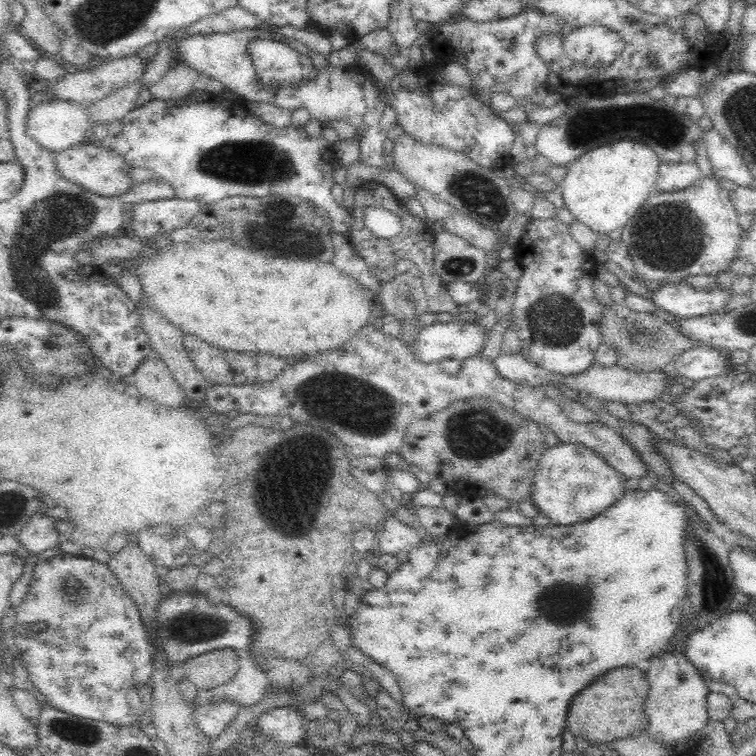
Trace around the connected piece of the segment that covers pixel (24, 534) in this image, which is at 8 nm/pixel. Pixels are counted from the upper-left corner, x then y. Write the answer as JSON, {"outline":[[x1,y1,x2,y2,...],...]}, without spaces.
{"outline":[[42,510,29,516,26,526,16,534,16,537,29,554,39,553,57,546,62,540,62,534,58,533,56,524,58,519,44,515]]}

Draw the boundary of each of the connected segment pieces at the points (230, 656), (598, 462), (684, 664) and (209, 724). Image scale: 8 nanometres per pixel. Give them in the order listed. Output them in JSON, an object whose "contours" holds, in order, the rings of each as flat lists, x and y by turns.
{"contours":[[[233,649,212,650,190,658,182,664,184,680,198,689,212,689,230,682,239,672,238,652]],[[556,443,542,453,534,470,529,496,540,509,541,521,558,526,591,519,612,506,626,493,627,476,616,471,604,458,580,443]],[[666,654,664,658,654,658,648,668,648,683,650,694,644,702,644,713,648,717,645,734,667,748,697,738,710,719,706,698,715,686,699,673,684,654]],[[218,699,194,708,193,717,196,718,198,728,205,732,207,738,214,741,236,718,238,710,240,710,240,705,237,702]]]}

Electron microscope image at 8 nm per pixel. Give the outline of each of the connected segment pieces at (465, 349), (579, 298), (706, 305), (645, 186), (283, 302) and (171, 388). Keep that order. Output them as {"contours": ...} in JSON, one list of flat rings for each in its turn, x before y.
{"contours":[[[435,321,416,334,416,342,412,342,408,350,424,363,439,363,446,359,464,361,482,351,486,332,482,322]],[[556,217,548,220,530,219,524,226,519,242,516,245,516,259,518,259,523,273,516,281,513,308,511,310,512,328,524,341,525,357,538,366,556,374,571,375,584,372,595,364,594,353,598,345,602,344,599,331,599,320,605,309,595,298,592,288,597,278,598,265,592,252,582,248,570,235,569,225,559,221]],[[663,283,651,292,651,300,660,309,679,318,696,318,721,311,734,295,722,289,702,290,688,283]],[[620,140,596,146,570,163,568,173,559,180,566,209,600,235,613,235,640,210,648,196,656,190,660,158,642,141]],[[200,239,182,243,166,242,166,245,161,245,161,248,155,253,156,254,148,256,148,258,144,258,144,262,138,266,136,274,134,275,139,279,142,290,144,290,144,295,150,298,150,302,148,303,150,303,154,309,160,311,166,320,180,328,183,334,197,336,209,345,218,348,236,352,262,352,262,354,280,356,280,358,306,356,306,354,324,352,324,350,336,350,338,346,344,346,350,336,354,336,354,334,358,333,364,326,380,318,378,302,369,290,358,283,356,279,348,276,348,274,340,272,340,270,330,262,288,260,288,258,260,256,260,254,252,254,252,252,240,248,236,243,232,244,232,242,226,242,226,240,220,239]],[[148,357,140,362,129,381,137,394,172,409,190,406,184,389,174,380,170,369,160,358]]]}

